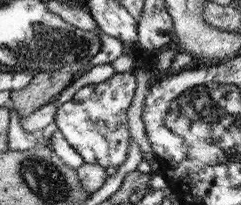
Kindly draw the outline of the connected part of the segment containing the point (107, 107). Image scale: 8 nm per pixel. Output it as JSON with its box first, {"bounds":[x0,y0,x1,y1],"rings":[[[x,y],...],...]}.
{"bounds":[53,71,135,168],"rings":[[[131,71],[114,73],[103,82],[90,83],[79,87],[71,99],[57,108],[53,123],[57,126],[63,140],[75,150],[75,153],[80,155],[83,163],[97,164],[104,168],[118,167],[123,163],[130,138],[126,111],[133,97],[134,87],[135,80]]]}

